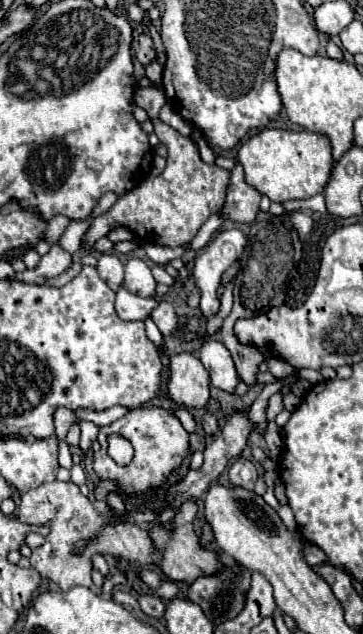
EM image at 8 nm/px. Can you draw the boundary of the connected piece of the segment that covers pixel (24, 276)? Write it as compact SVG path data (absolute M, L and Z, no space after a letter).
M57 244L51 246L49 254L45 254L35 270L25 270L17 274L17 280L27 284L45 284L47 278L55 278L71 266L71 254L59 248Z

